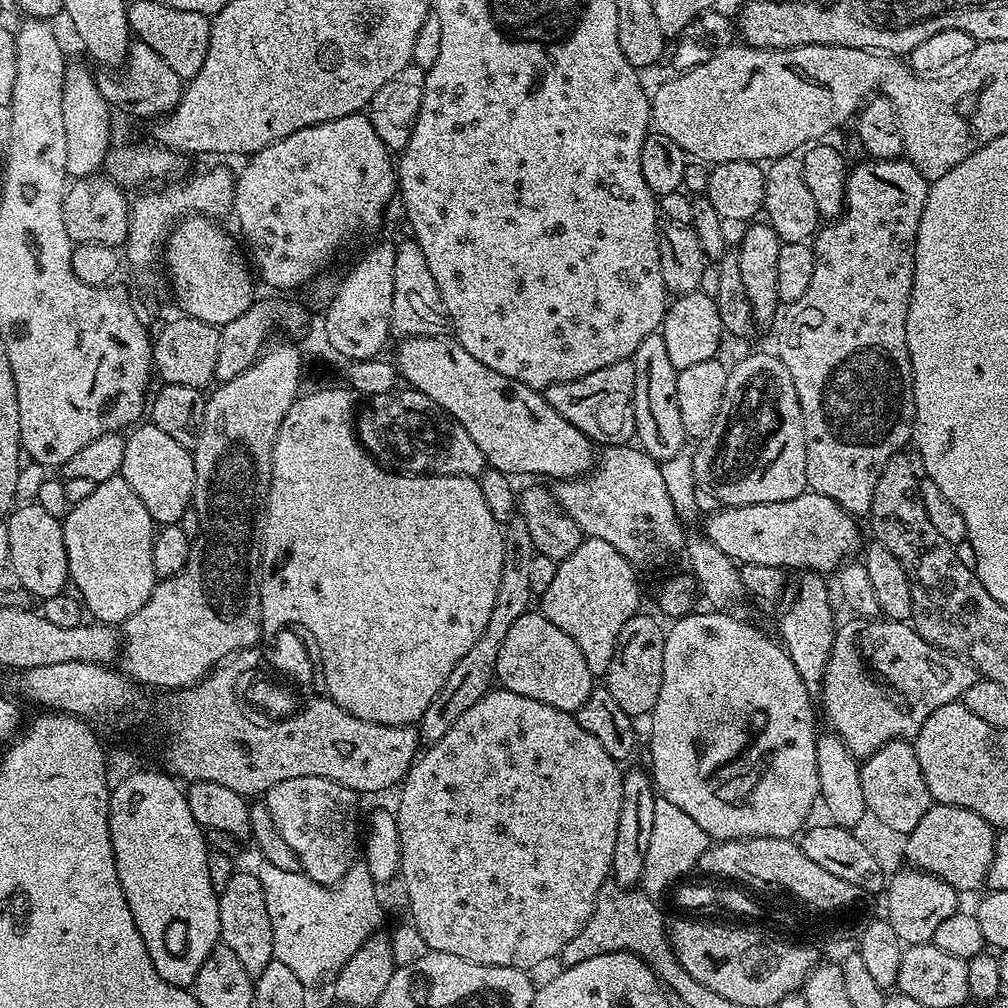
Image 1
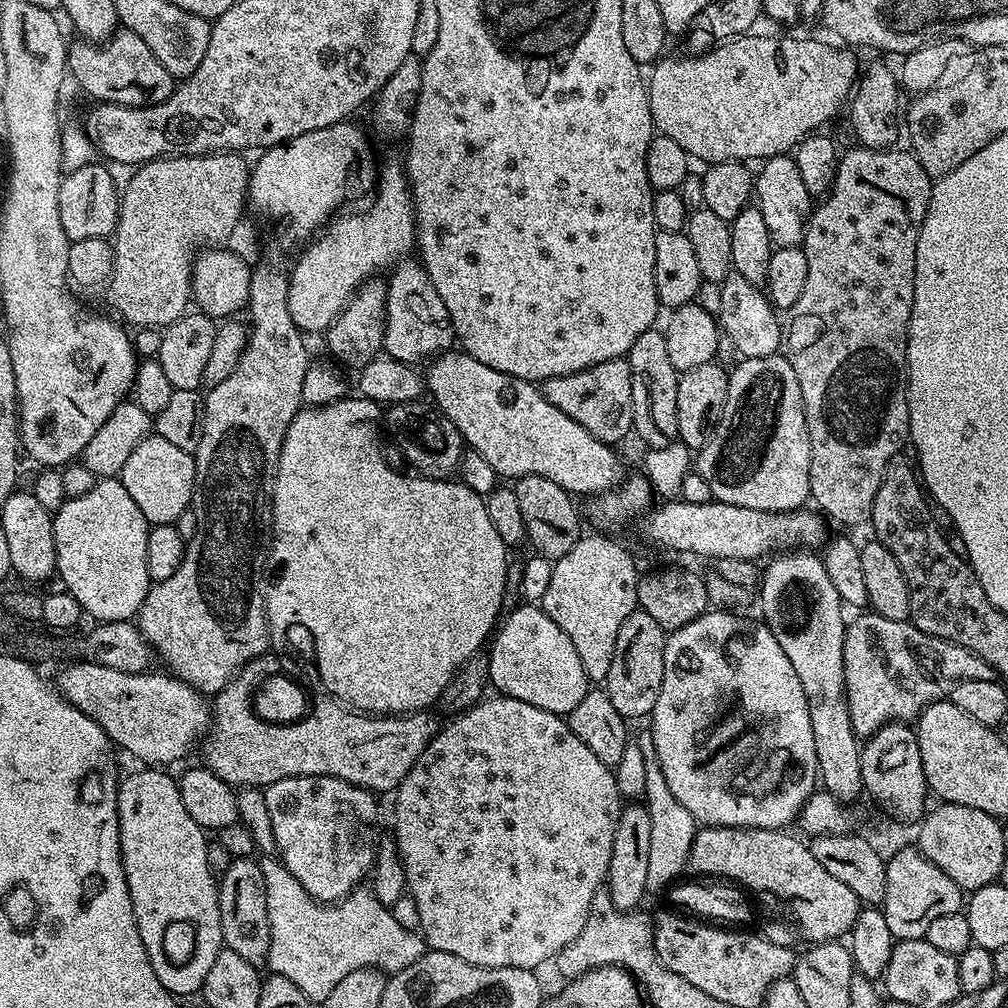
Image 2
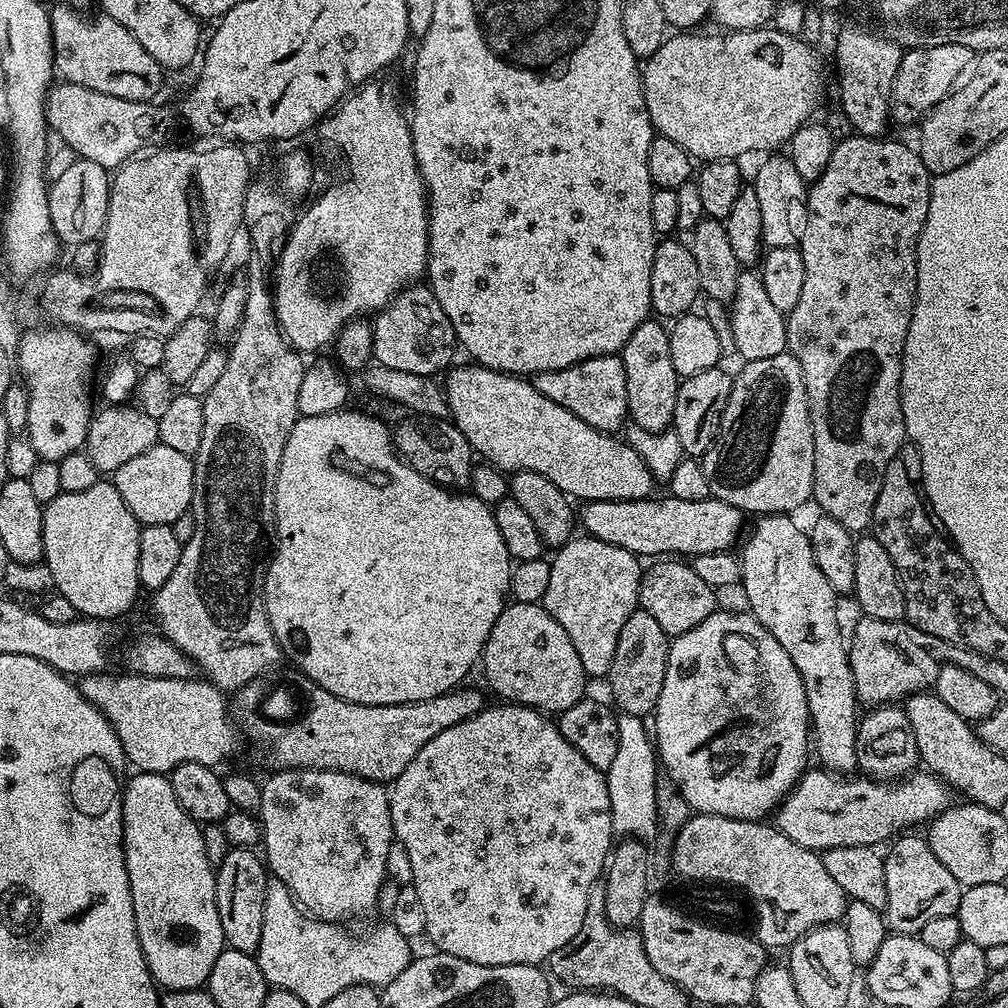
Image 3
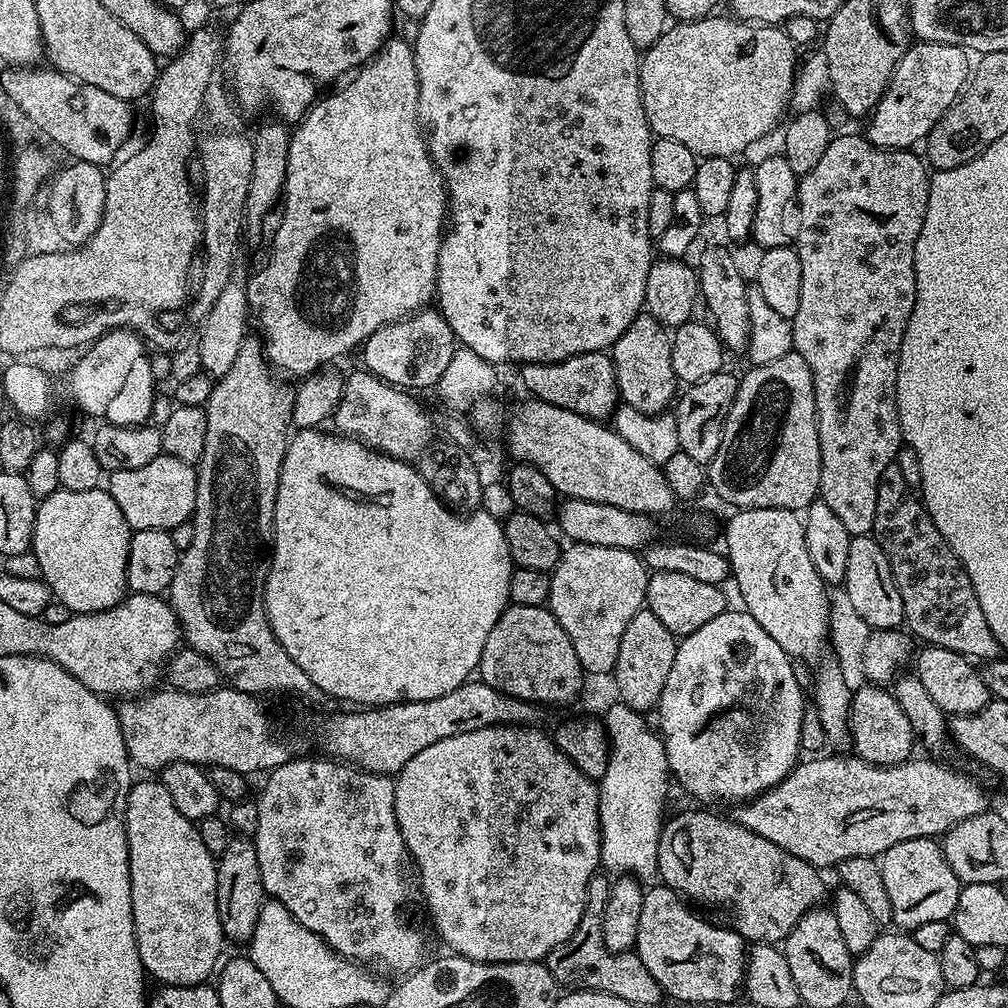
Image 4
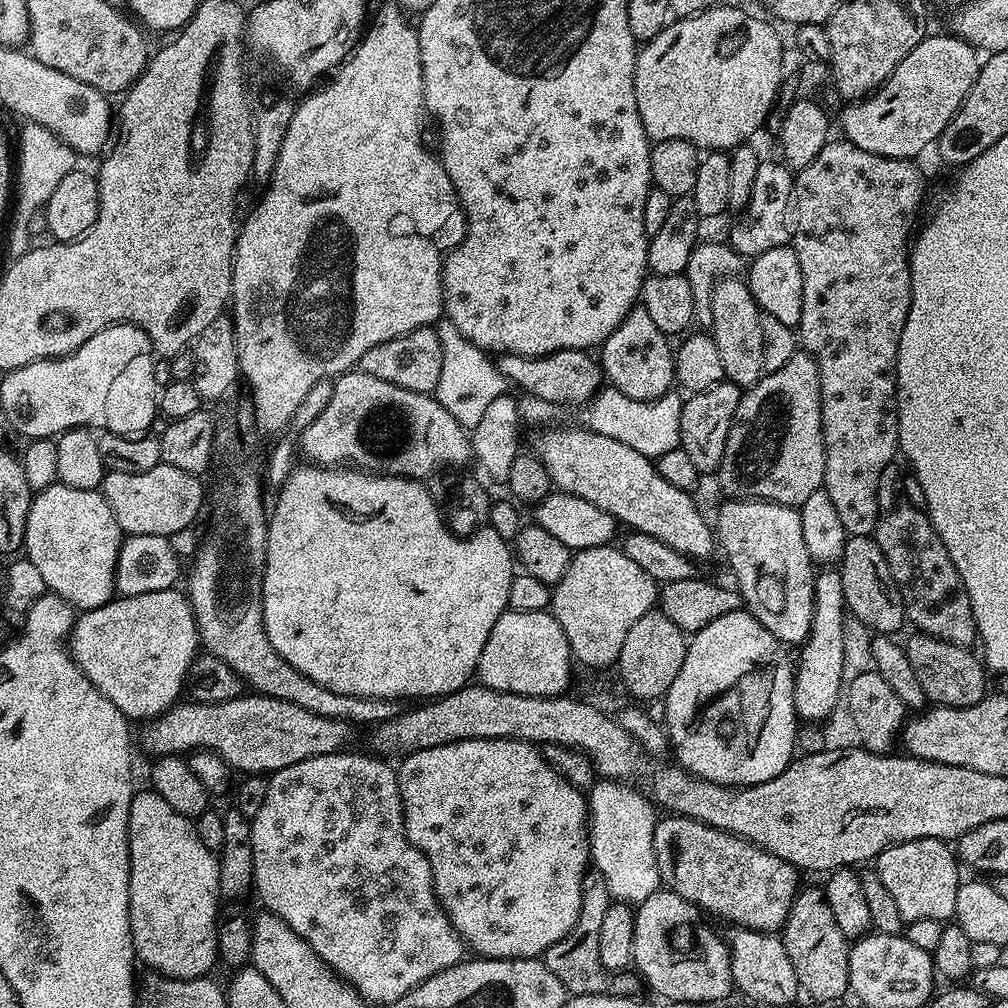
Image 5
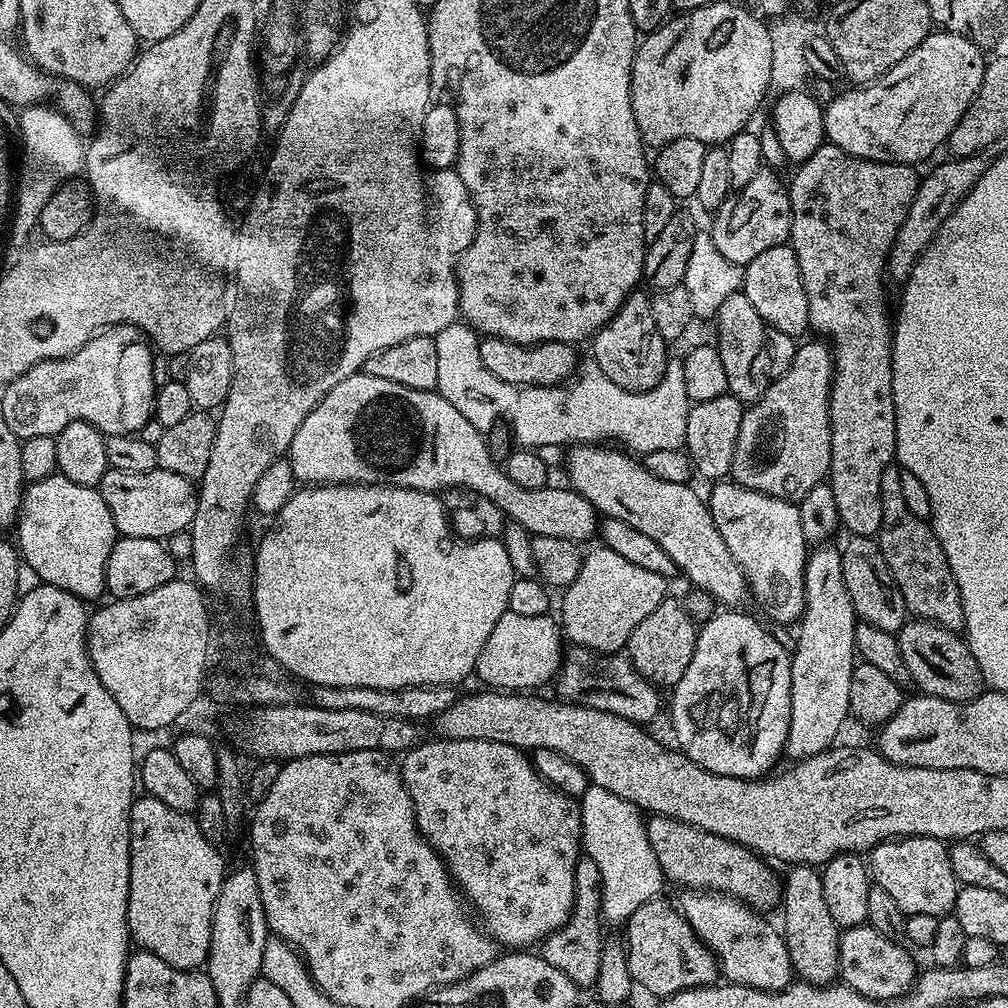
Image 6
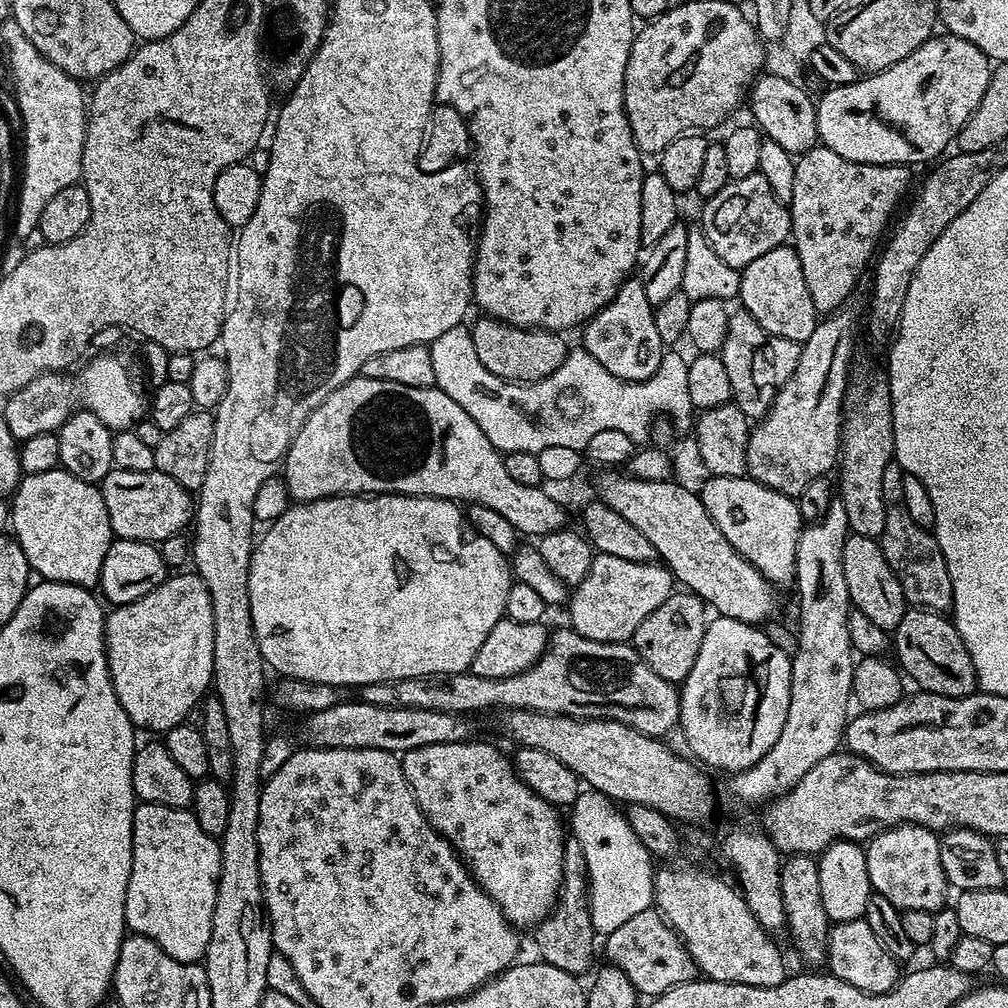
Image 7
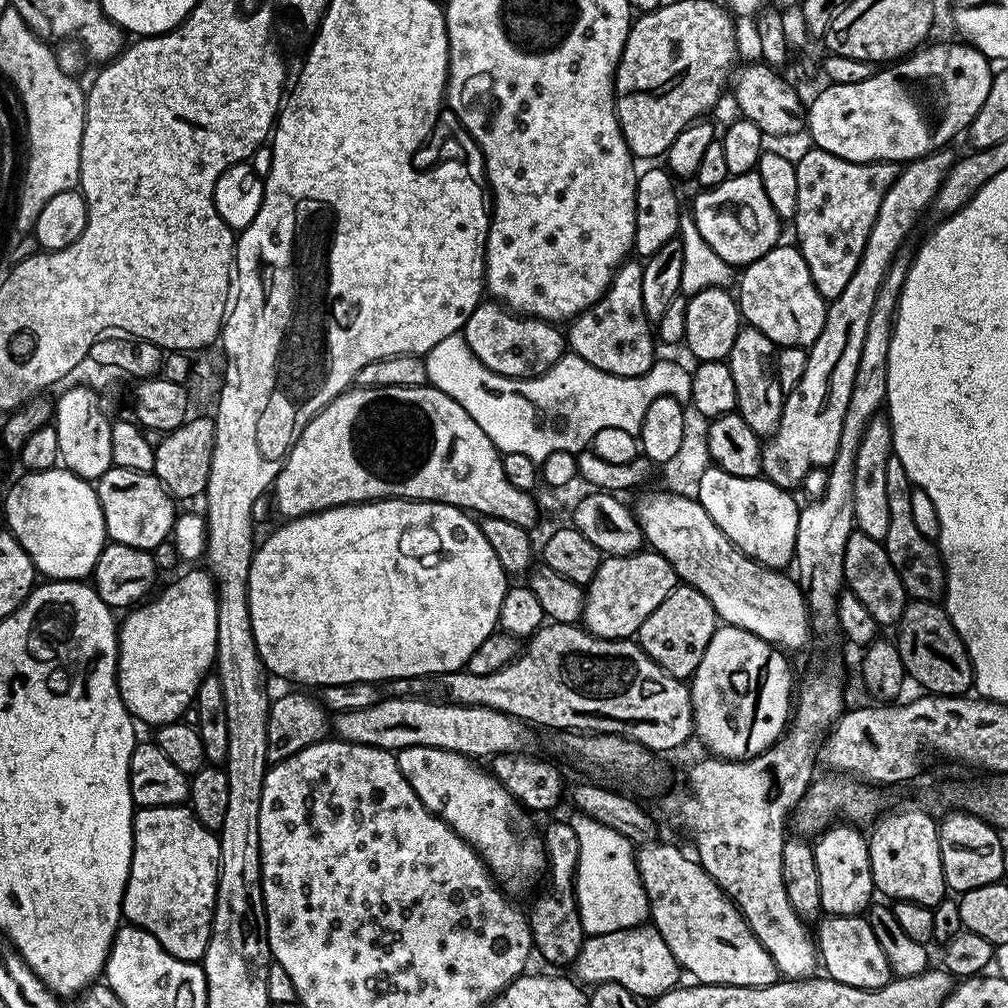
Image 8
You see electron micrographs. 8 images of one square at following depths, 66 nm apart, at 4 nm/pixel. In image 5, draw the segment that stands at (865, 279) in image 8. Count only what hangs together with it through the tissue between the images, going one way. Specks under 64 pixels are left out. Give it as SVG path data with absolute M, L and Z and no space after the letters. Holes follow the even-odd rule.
M798 350L790 362L786 362L786 366L773 372L764 372L759 382L741 395L718 469L720 488L728 498L770 500L774 504L799 506L806 502L806 498L810 498L810 494L814 494L814 490L823 488L825 470L826 450L822 434L818 366L811 354Z

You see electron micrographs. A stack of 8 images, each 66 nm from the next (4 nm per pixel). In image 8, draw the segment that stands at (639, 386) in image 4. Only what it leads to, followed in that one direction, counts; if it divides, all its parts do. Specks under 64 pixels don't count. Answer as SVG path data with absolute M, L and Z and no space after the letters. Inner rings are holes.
M639 259L625 260L614 274L608 293L593 308L571 320L566 328L566 344L571 355L586 358L590 366L598 366L606 374L641 376L652 368L658 359L658 344L646 306L642 306L643 273L644 265Z

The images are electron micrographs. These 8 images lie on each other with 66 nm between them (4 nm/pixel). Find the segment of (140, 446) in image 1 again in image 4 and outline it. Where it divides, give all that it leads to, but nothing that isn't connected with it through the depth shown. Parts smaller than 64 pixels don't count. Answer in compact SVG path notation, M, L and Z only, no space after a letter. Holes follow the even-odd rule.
M162 454L154 458L154 462L146 462L146 466L138 466L134 470L115 469L107 477L106 490L114 502L118 502L118 510L122 510L122 518L126 518L133 532L171 530L192 518L196 508L196 468Z

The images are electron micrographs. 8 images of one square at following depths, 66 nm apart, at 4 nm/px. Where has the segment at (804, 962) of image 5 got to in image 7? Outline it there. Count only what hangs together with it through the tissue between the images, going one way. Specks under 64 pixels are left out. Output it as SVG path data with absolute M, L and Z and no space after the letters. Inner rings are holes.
M801 852L783 857L780 865L780 889L782 904L786 910L787 932L792 934L792 944L796 952L808 966L820 966L828 958L828 930L830 921L826 906L822 902L822 889L818 883L818 860Z

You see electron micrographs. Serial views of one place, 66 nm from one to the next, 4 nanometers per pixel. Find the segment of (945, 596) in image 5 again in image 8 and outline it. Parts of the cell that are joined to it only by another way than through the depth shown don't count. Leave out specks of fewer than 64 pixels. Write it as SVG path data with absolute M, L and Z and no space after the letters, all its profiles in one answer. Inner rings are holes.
M896 455L890 457L886 466L886 506L890 506L890 527L886 529L886 538L882 543L894 570L898 570L898 578L902 578L902 586L908 591L909 597L912 600L936 602L944 594L944 562L937 545L918 531L918 525L910 514L913 487L904 464L898 462Z

